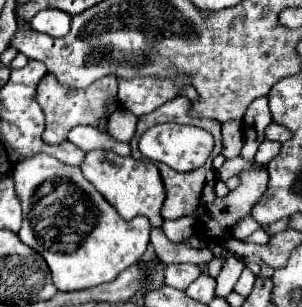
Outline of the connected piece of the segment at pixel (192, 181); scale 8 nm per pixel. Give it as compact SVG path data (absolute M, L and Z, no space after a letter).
M207 161L203 167L189 171L189 173L179 173L173 171L167 165L157 165L163 185L165 185L165 203L161 207L161 217L163 219L179 219L183 215L191 215L195 217L198 227L201 226L211 239L229 239L231 237L231 229L235 227L237 221L241 221L243 217L249 215L249 209L255 205L255 201L265 193L269 181L269 175L265 166L257 166L239 174L241 183L235 187L233 191L227 193L227 197L219 199L213 189L215 189L215 181L217 181L217 173L211 167L211 161Z

